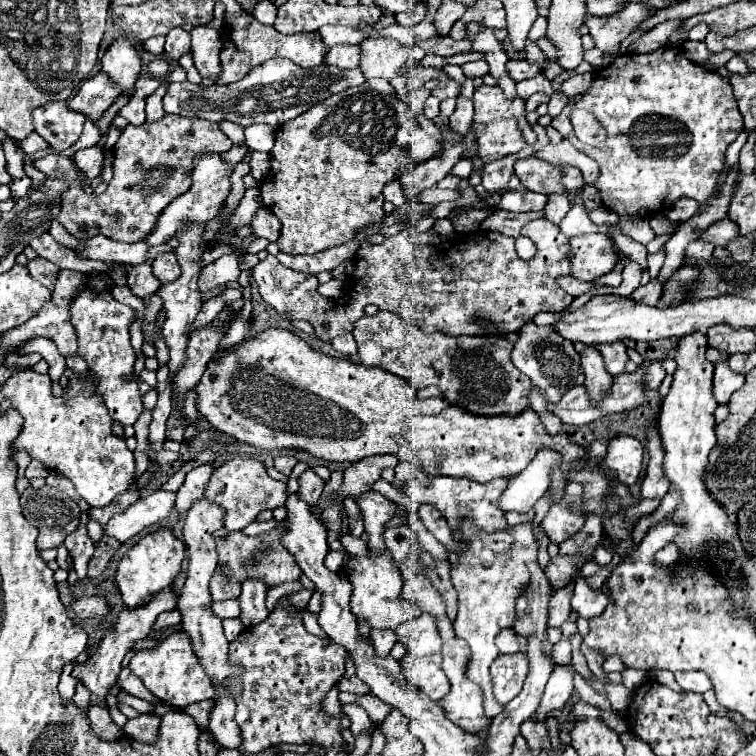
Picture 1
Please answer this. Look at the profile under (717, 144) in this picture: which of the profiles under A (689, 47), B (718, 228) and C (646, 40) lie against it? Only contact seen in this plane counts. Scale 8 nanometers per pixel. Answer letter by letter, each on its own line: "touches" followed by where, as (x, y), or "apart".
A: touches (689, 58)
B: apart
C: touches (647, 53)

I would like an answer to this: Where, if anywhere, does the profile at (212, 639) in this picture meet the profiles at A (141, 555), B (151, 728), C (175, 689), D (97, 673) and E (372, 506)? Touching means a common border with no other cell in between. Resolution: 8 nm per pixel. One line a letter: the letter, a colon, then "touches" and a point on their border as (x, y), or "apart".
A: touches (185, 550)
B: apart
C: touches (199, 662)
D: touches (178, 600)
E: apart

